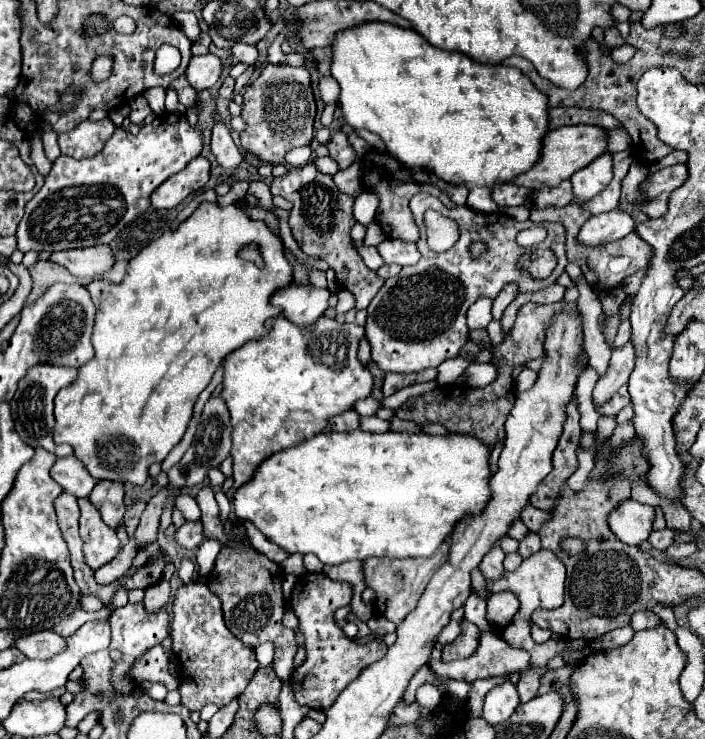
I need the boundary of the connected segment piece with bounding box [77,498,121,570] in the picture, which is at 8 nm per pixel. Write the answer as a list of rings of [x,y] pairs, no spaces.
[[[79,498],[79,508],[81,508],[81,538],[85,542],[83,552],[85,552],[85,562],[91,568],[101,568],[109,564],[121,550],[119,538],[111,528],[105,528],[105,522],[101,520],[97,508],[89,504],[87,498]]]

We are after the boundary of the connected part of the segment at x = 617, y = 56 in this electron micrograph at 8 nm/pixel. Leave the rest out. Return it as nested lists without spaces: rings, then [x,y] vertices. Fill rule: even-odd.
[[[624,44],[611,51],[611,57],[615,62],[625,63],[629,61],[635,54],[635,48],[631,45]]]

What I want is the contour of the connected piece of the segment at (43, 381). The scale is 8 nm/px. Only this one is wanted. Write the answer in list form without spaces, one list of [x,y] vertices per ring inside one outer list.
[[[37,364],[37,366],[29,368],[25,378],[19,380],[17,392],[11,400],[11,414],[13,414],[15,428],[21,436],[21,440],[25,440],[29,446],[33,446],[33,448],[41,446],[49,452],[55,452],[59,458],[73,454],[71,450],[57,450],[57,444],[53,442],[51,432],[53,432],[53,424],[55,424],[53,398],[61,388],[69,386],[75,380],[75,376],[77,376],[75,368],[65,368],[65,366],[57,366],[57,364]]]

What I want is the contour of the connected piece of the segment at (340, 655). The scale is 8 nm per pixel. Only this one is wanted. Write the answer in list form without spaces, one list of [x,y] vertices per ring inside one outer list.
[[[305,572],[297,578],[297,584],[291,594],[291,608],[299,618],[299,632],[305,636],[307,660],[295,668],[291,674],[291,690],[295,694],[295,702],[309,706],[313,710],[327,710],[329,704],[337,700],[337,696],[345,690],[349,682],[353,682],[363,668],[381,660],[387,652],[387,646],[381,644],[353,644],[351,638],[343,634],[343,630],[335,622],[335,610],[347,606],[351,602],[351,586],[343,582],[333,582],[323,572]]]

